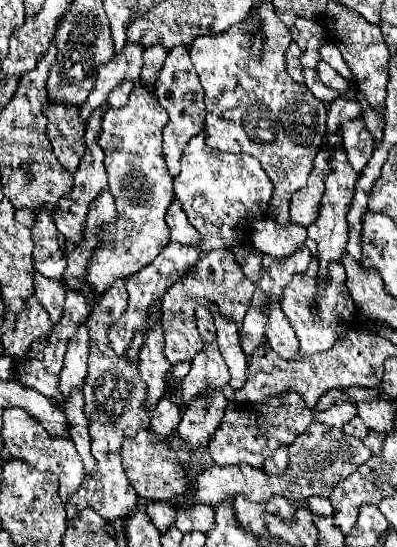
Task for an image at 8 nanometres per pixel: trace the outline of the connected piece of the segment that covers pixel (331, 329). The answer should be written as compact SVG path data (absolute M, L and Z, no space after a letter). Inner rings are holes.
M314 256L308 270L304 274L296 274L292 278L292 282L284 288L284 294L280 298L280 306L282 306L288 322L296 330L296 336L300 340L300 352L304 356L312 356L316 352L330 350L334 346L336 338L344 336L352 328L352 322L358 316L358 310L344 284L346 282L344 266L340 262L336 262L336 266L332 266L332 272L328 270L328 286L324 286L324 290L316 290L316 270L318 268L320 268L318 258ZM312 302L316 302L316 306L320 304L320 314L312 314Z

